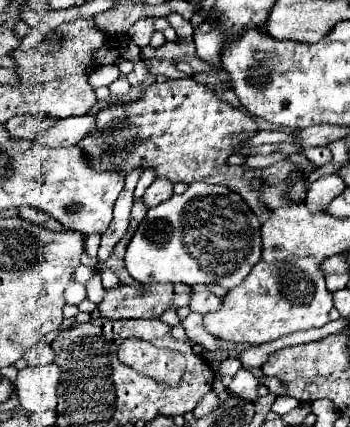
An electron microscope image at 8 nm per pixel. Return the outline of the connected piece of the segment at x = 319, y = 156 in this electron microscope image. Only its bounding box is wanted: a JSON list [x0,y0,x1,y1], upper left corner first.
[303,146,331,166]

